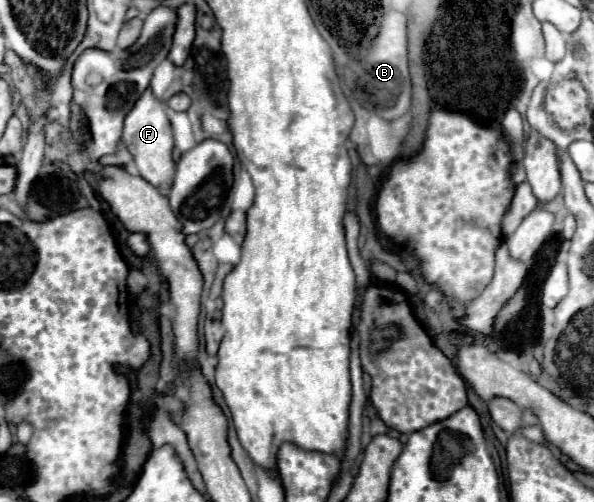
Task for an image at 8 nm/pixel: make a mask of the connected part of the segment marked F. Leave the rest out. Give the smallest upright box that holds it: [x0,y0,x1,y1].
[123,89,175,187]

